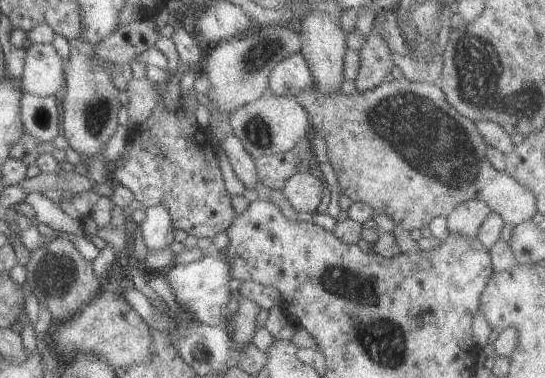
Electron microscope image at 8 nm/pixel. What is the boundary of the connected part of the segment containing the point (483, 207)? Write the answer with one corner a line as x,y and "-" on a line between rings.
476,199
464,201
456,205
444,218
447,231
449,234
473,238
490,212
489,206
483,201

